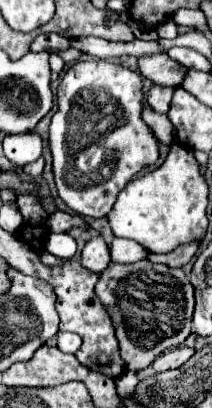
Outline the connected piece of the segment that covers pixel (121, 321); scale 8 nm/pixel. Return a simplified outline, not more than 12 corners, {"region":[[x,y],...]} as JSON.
{"region":[[110,262],[96,296],[128,370],[190,336],[180,268]]}

